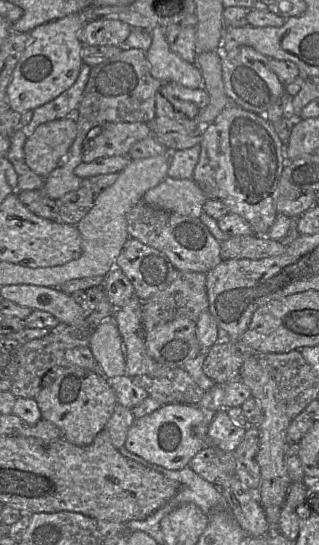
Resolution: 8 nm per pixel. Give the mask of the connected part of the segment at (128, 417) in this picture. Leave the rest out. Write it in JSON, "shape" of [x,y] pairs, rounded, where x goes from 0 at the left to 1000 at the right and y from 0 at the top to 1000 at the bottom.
{"shape":[[[367,743],[323,789],[339,793],[351,815],[379,833],[464,857],[461,846],[423,833],[414,833],[392,822],[401,791],[423,771],[426,767],[408,749]]]}

